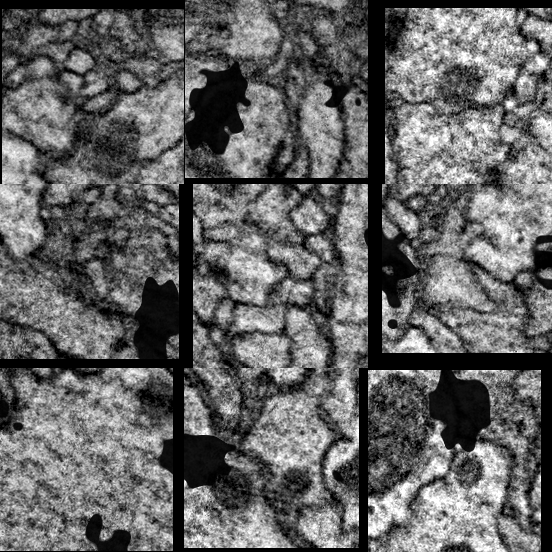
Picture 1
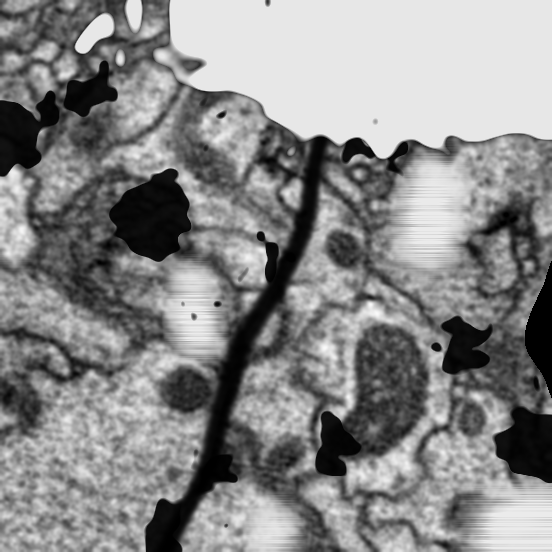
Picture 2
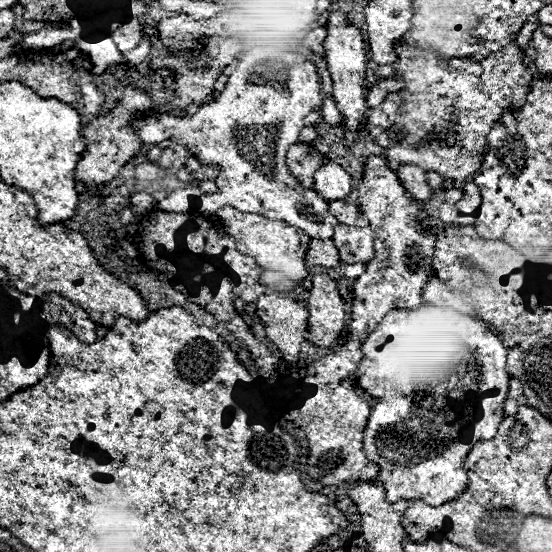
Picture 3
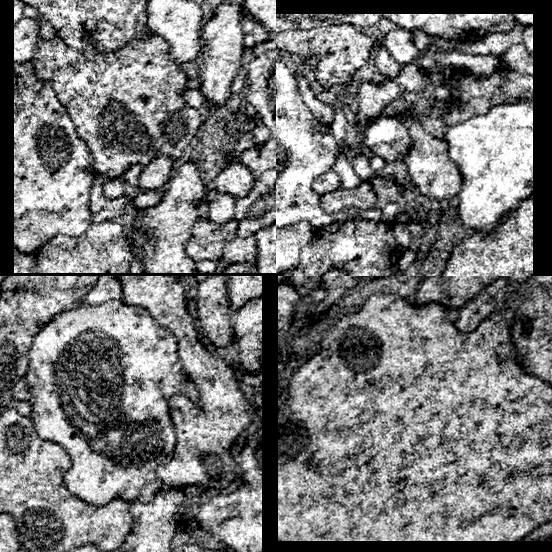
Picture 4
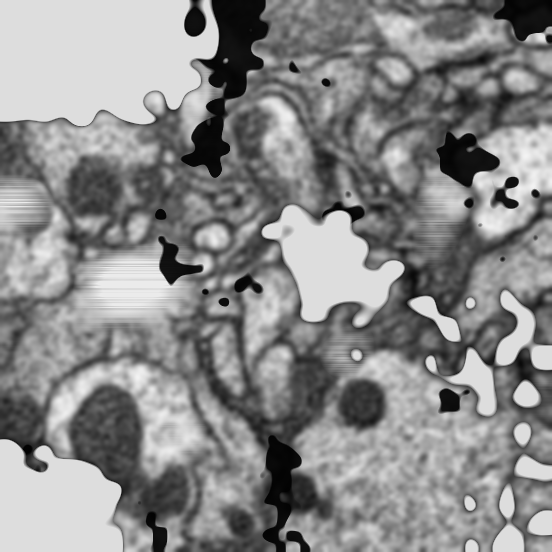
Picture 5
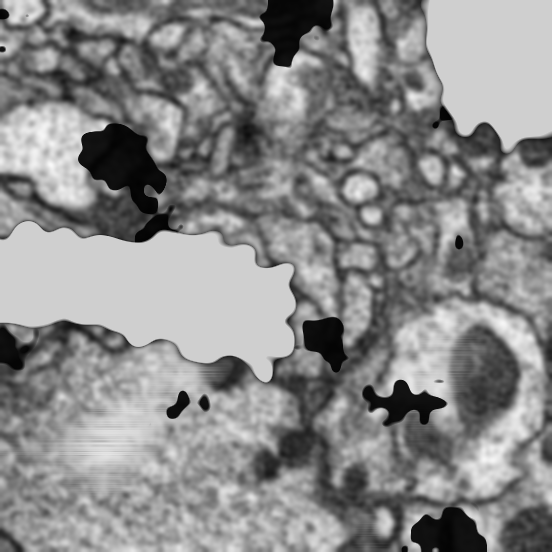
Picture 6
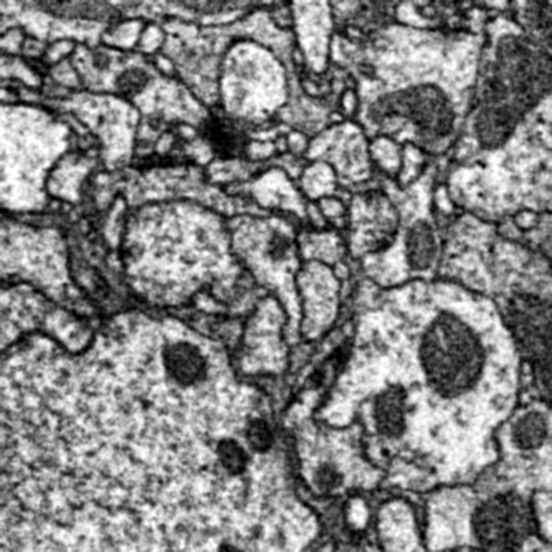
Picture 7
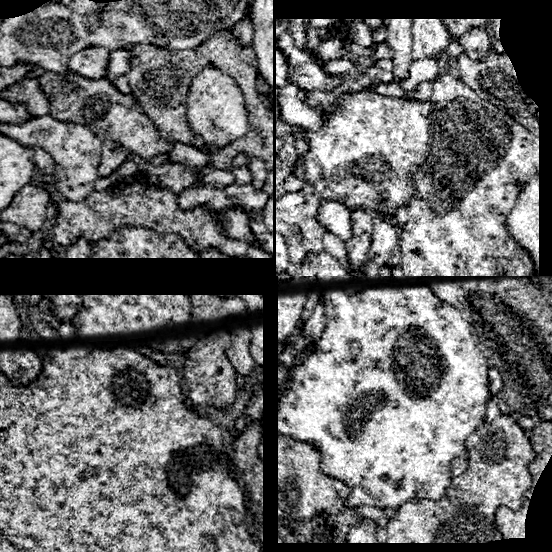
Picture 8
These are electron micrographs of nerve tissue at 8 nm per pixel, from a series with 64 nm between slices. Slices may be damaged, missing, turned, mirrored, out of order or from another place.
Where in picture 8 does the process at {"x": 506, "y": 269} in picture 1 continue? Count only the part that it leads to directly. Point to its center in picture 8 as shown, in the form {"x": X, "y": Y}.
{"x": 479, "y": 155}

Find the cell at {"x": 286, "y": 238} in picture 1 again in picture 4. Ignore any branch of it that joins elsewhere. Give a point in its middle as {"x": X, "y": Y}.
{"x": 264, "y": 158}

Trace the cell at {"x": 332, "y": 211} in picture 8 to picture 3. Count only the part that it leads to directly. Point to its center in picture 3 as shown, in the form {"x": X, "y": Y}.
{"x": 414, "y": 179}

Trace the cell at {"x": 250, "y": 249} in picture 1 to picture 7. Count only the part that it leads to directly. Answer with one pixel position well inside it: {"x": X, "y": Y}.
{"x": 268, "y": 247}

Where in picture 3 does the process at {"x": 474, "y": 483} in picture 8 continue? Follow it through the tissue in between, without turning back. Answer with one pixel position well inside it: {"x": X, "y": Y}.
{"x": 506, "y": 477}

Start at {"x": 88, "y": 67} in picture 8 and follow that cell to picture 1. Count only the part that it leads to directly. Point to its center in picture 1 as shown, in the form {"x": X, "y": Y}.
{"x": 95, "y": 83}

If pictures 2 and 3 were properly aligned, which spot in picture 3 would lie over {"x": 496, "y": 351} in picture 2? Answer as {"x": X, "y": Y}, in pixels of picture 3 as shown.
{"x": 550, "y": 368}

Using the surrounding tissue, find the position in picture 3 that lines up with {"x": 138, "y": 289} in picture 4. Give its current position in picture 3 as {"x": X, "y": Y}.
{"x": 398, "y": 289}

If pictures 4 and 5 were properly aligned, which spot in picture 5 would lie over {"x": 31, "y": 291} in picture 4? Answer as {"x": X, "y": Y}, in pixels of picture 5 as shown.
{"x": 44, "y": 353}

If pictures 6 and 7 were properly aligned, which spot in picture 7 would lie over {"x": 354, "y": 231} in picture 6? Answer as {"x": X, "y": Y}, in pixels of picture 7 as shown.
{"x": 315, "y": 223}

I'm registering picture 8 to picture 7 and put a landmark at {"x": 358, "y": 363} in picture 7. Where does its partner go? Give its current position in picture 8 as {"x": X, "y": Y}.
{"x": 323, "y": 372}

